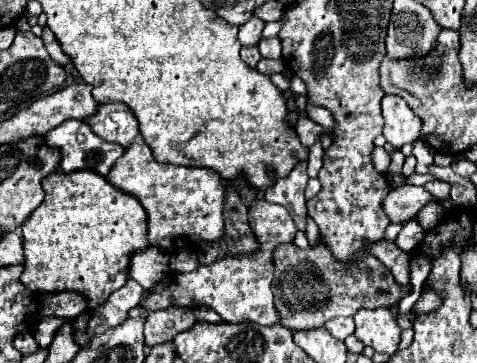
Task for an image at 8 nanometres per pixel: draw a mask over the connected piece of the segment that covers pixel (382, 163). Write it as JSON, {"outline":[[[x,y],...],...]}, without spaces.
{"outline":[[[376,148],[376,150],[374,150],[374,154],[372,154],[372,164],[378,168],[380,174],[384,174],[384,172],[388,170],[388,166],[390,166],[390,156],[386,154],[384,148]]]}

